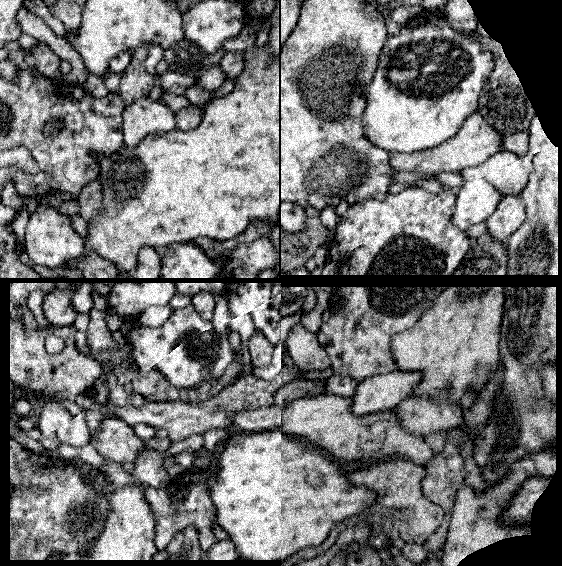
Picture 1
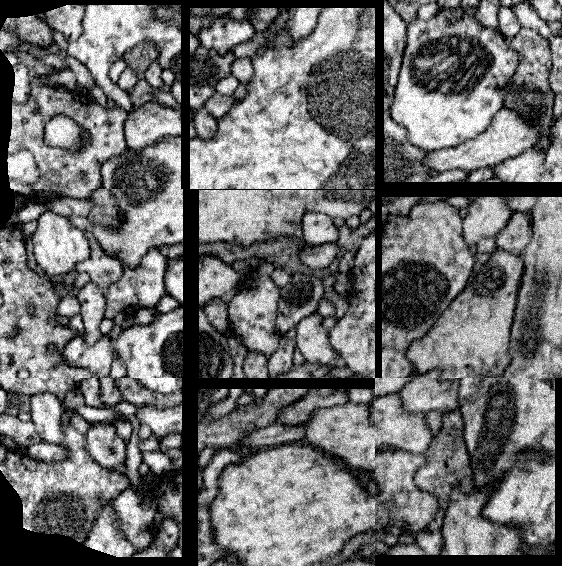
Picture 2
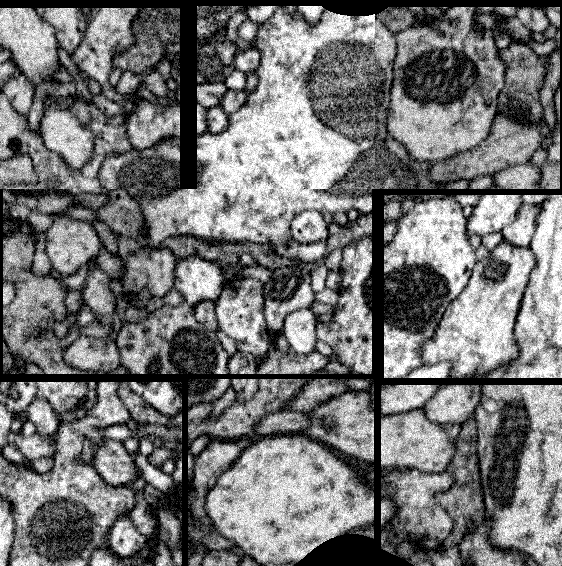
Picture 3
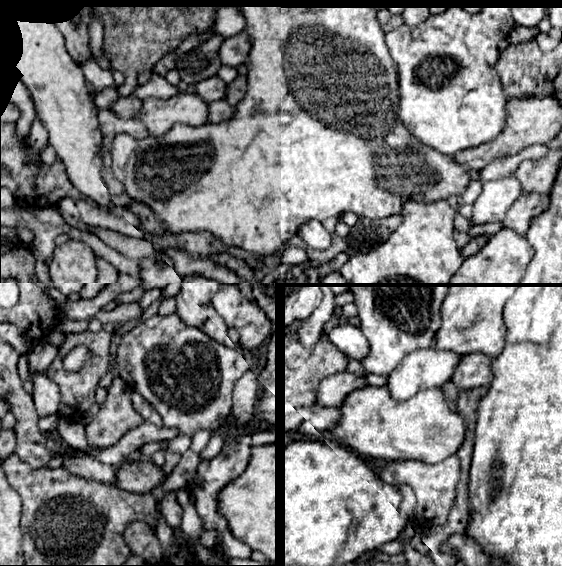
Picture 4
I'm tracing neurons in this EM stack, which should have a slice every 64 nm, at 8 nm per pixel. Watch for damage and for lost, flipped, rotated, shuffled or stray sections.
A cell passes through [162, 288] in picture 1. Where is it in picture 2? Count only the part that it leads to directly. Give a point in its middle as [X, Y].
[142, 288]

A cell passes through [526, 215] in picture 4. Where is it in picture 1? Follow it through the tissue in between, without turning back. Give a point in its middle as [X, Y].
[509, 217]

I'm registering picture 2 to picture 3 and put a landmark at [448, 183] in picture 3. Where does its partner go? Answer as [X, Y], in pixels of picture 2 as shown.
[460, 170]

